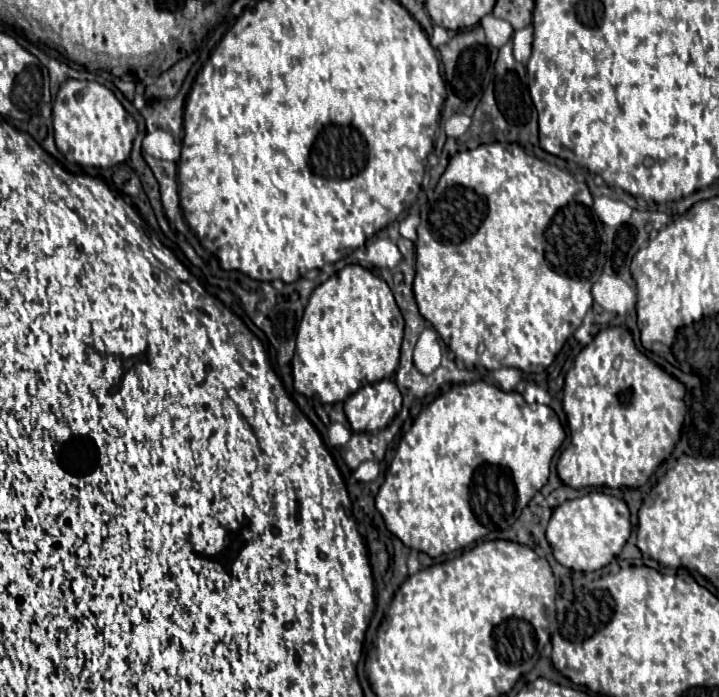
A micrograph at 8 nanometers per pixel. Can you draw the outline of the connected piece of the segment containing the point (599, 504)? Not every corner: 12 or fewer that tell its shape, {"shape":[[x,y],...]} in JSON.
{"shape":[[588,493],[554,509],[546,539],[572,571],[608,565],[630,511]]}

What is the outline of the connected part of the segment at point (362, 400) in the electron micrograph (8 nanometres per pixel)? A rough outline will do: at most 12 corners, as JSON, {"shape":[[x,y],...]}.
{"shape":[[392,379],[344,403],[352,431],[380,431],[402,408]]}

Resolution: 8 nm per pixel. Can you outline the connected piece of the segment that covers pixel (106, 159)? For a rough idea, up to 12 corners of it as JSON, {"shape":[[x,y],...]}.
{"shape":[[64,81],[56,145],[82,167],[130,157],[136,121],[96,81]]}

